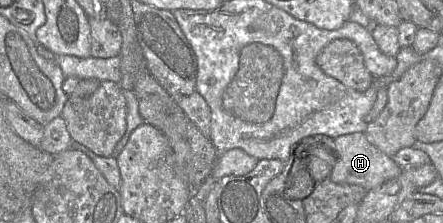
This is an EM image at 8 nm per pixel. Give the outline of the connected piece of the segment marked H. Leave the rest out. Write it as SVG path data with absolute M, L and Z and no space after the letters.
M354 132L334 138L336 158L330 179L337 184L360 185L367 191L400 175L402 168L391 157L371 144L365 132Z

